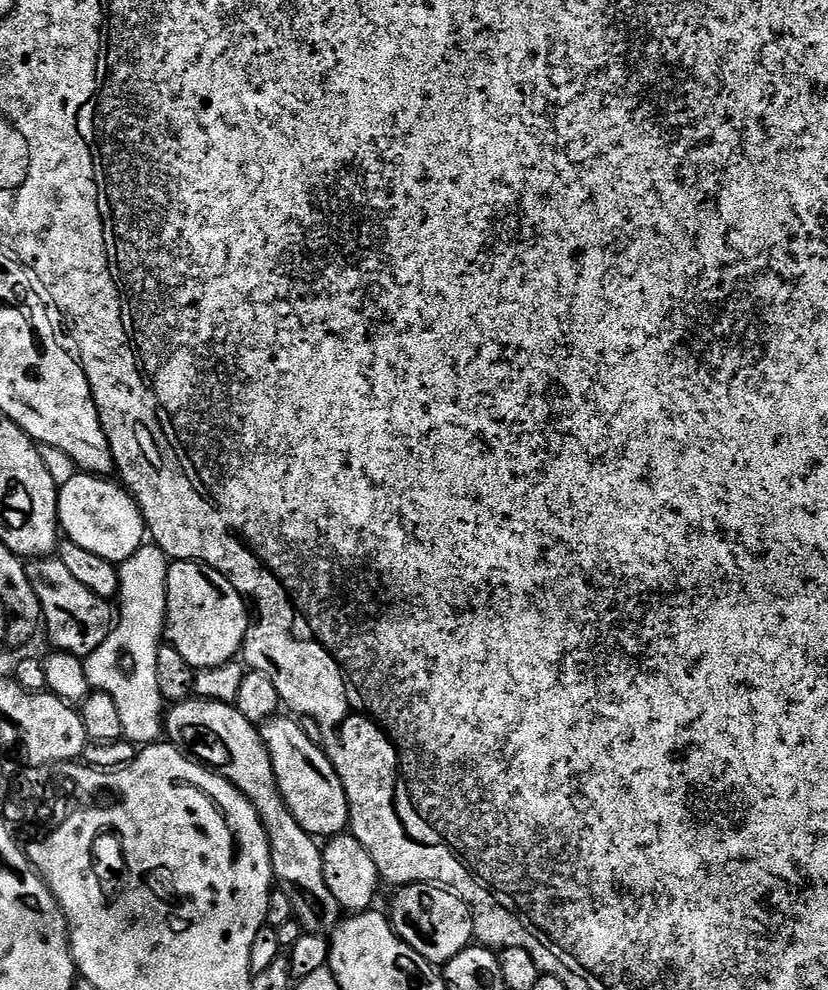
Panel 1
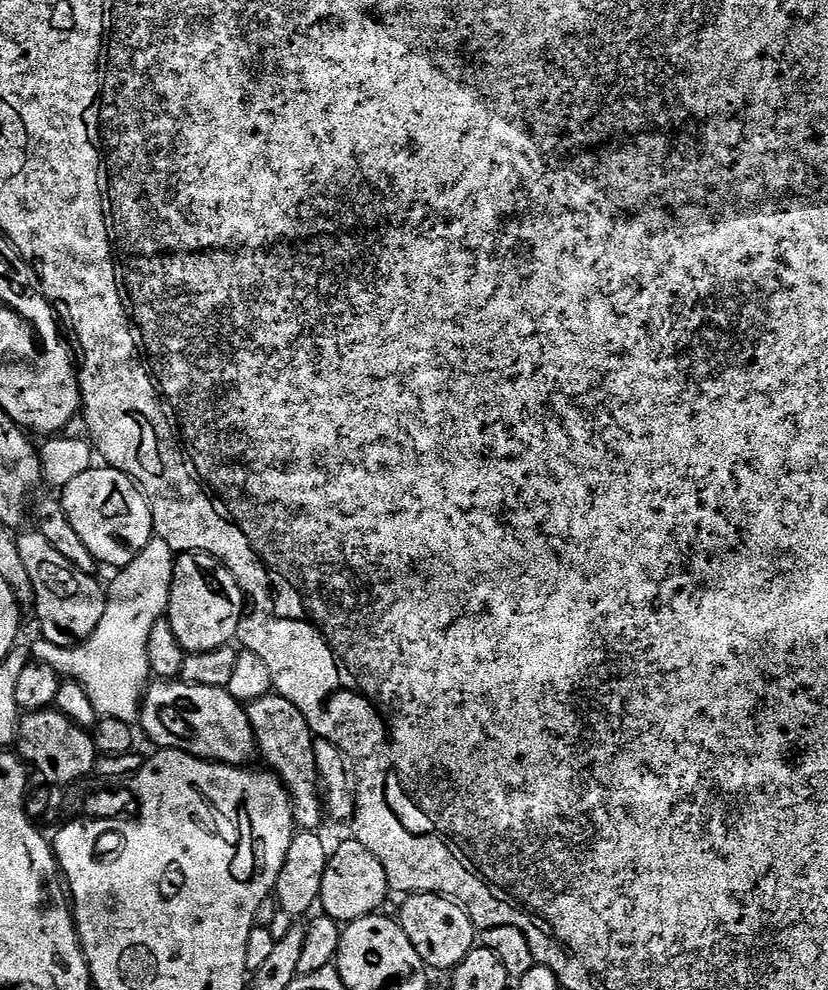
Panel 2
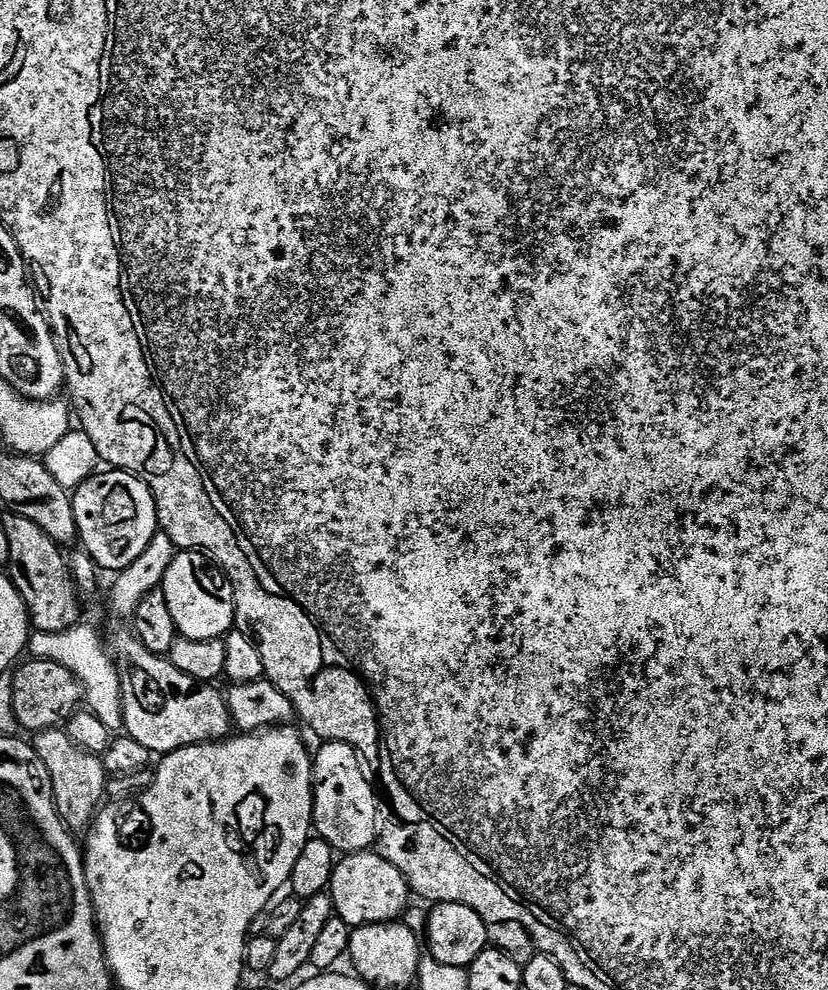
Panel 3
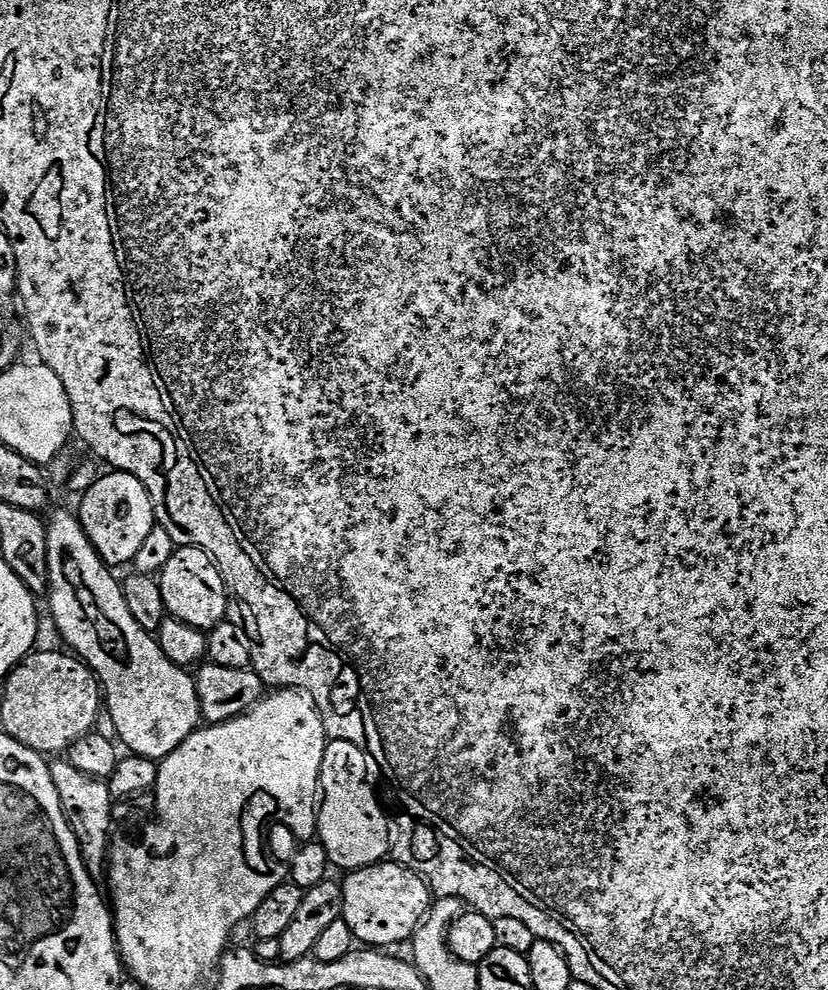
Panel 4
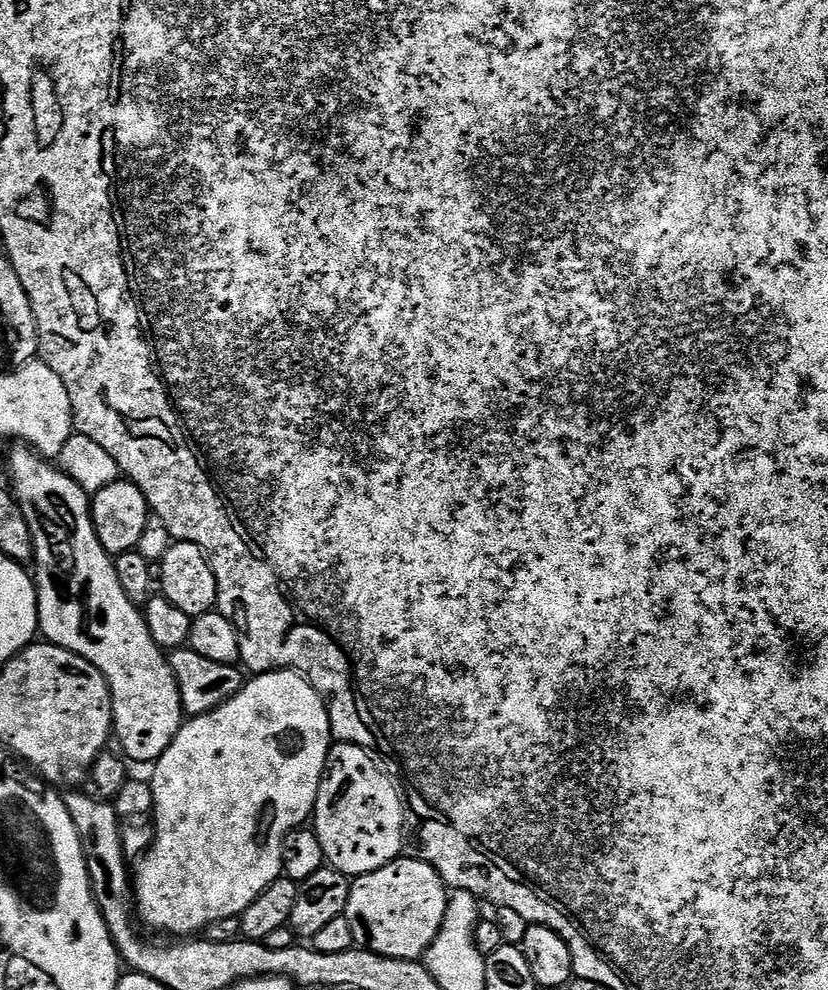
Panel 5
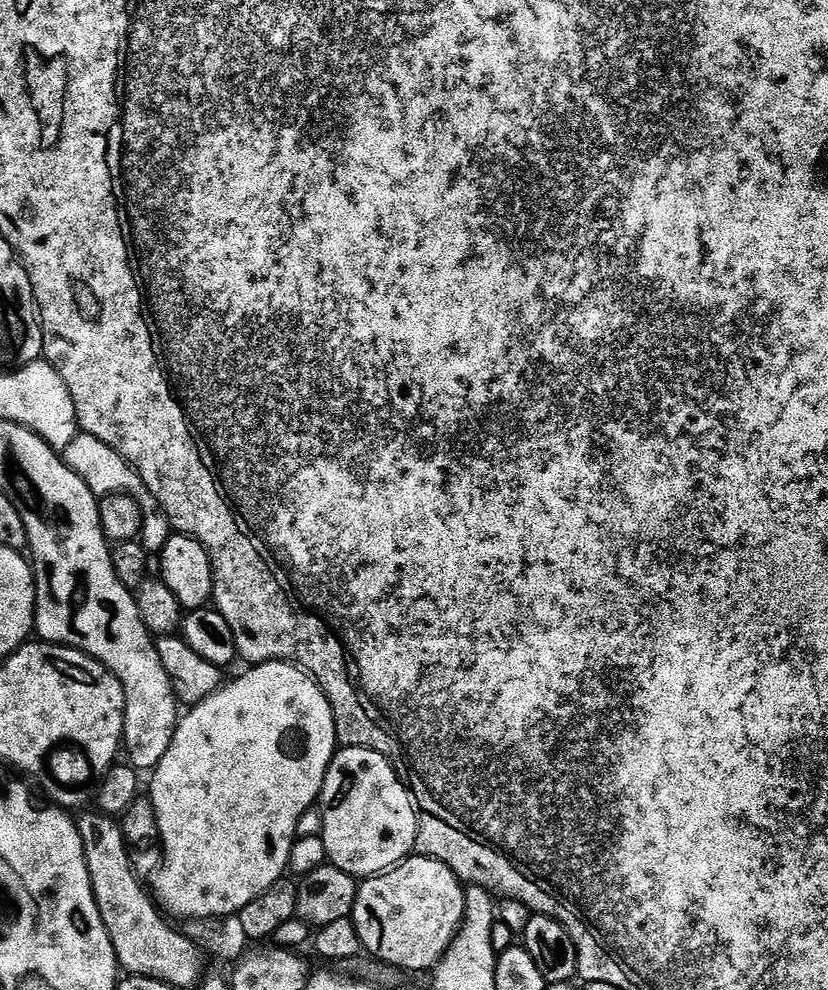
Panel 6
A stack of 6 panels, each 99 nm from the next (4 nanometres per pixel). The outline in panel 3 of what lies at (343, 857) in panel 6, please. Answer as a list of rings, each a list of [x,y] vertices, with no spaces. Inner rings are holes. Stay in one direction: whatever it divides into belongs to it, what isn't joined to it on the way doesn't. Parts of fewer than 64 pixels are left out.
[[[336,741],[319,746],[312,764],[313,829],[337,853],[348,855],[367,851],[375,845],[373,842],[378,832],[378,806],[373,783],[368,782],[355,748]]]

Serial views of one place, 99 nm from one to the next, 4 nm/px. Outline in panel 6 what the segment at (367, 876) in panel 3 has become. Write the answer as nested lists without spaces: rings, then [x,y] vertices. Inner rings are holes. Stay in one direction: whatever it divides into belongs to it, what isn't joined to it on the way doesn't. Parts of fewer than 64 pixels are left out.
[[[413,854],[394,868],[369,876],[356,889],[351,914],[365,953],[408,972],[432,970],[446,954],[464,920],[465,885],[442,862]]]

